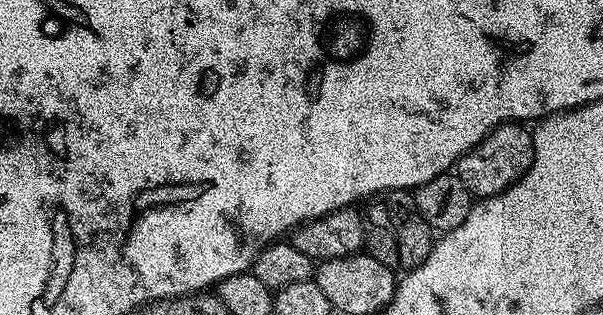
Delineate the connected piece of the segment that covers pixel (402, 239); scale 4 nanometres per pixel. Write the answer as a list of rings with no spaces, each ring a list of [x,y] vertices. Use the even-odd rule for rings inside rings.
[[[391,190],[385,196],[375,197],[367,206],[370,207],[364,210],[364,221],[368,254],[395,272],[409,272],[424,264],[436,238],[424,216],[420,216],[413,193]]]

